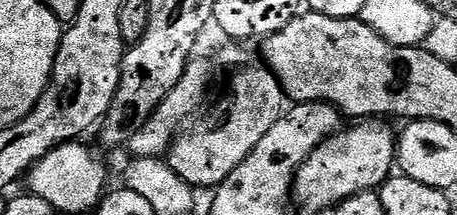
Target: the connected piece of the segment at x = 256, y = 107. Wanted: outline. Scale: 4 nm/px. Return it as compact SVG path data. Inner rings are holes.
M245 67L238 69L243 71L236 72L230 83L230 96L226 99L226 123L218 123L215 127L202 127L191 139L175 138L168 152L170 168L193 189L217 189L230 176L232 169L236 169L236 165L240 165L240 161L244 161L244 157L248 157L248 153L252 153L252 149L260 145L260 140L267 135L268 129L272 129L272 125L276 125L276 121L280 121L288 110L286 91L269 67Z

